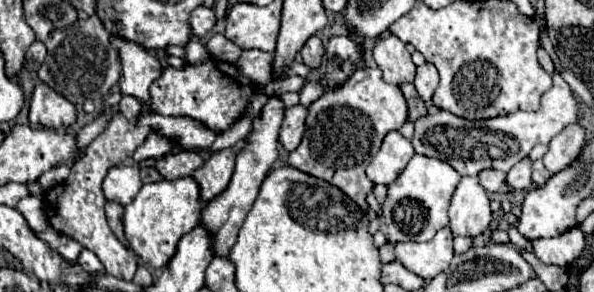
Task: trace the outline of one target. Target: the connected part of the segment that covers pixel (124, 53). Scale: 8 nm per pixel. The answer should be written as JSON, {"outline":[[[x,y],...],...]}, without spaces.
{"outline":[[[111,36],[111,44],[119,50],[123,64],[123,74],[119,80],[121,94],[135,96],[139,102],[149,106],[149,86],[161,76],[163,66],[155,56],[135,42]]]}

